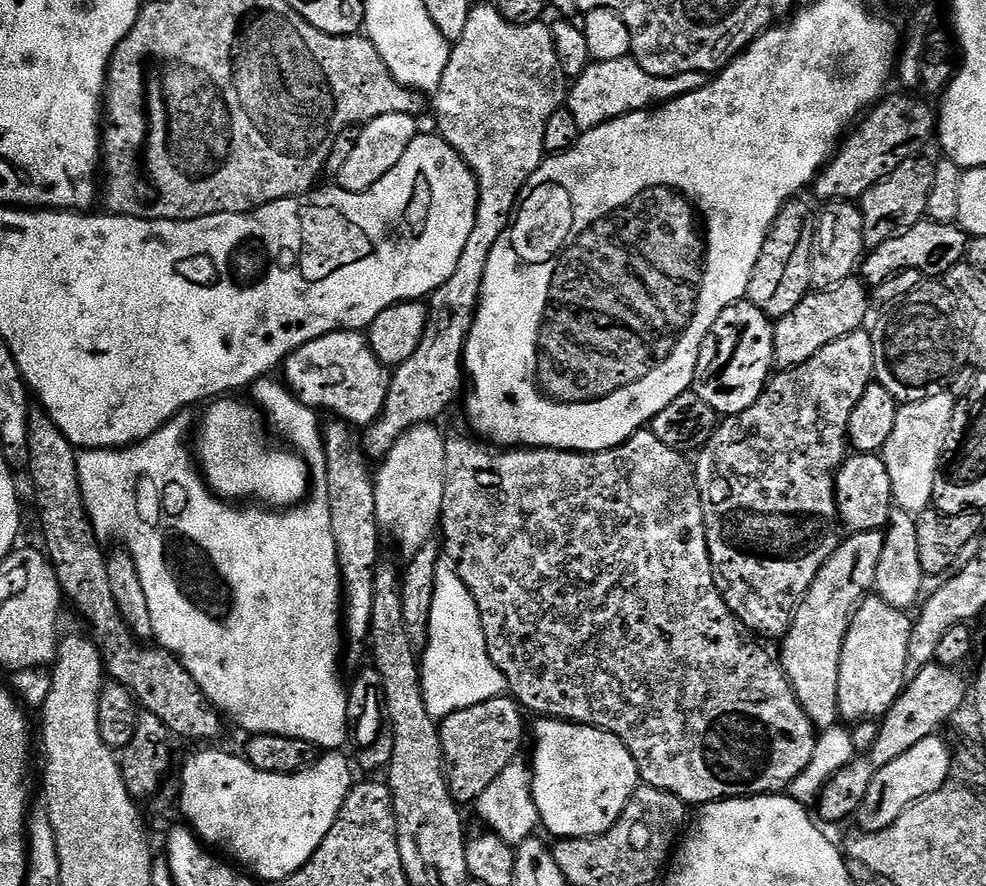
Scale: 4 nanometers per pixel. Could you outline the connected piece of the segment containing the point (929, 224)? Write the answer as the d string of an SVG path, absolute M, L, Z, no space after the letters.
M925 218L913 228L907 228L894 238L882 242L877 248L871 249L863 257L858 272L865 285L872 290L890 277L906 270L919 272L924 278L928 276L940 278L965 259L969 239L968 233L960 227L959 223L935 224L932 220Z

